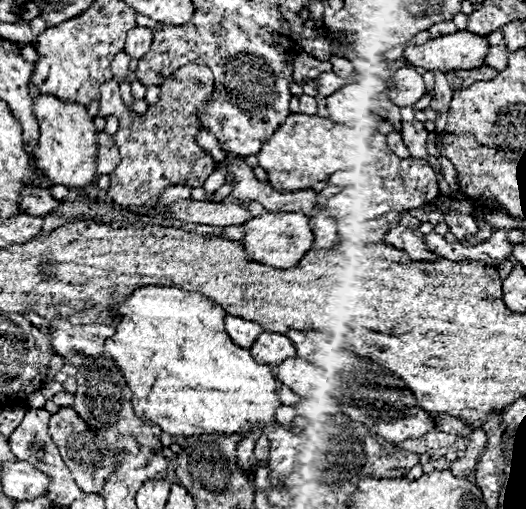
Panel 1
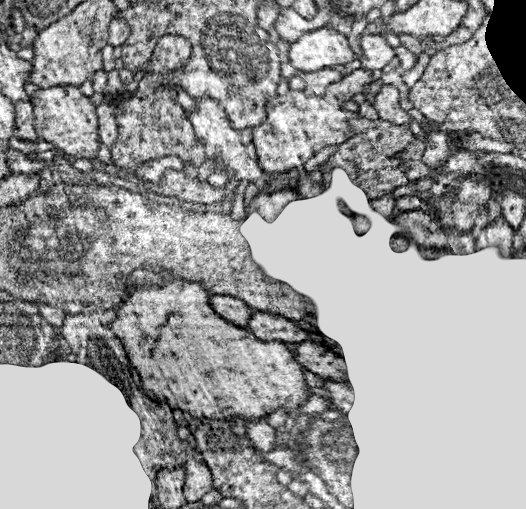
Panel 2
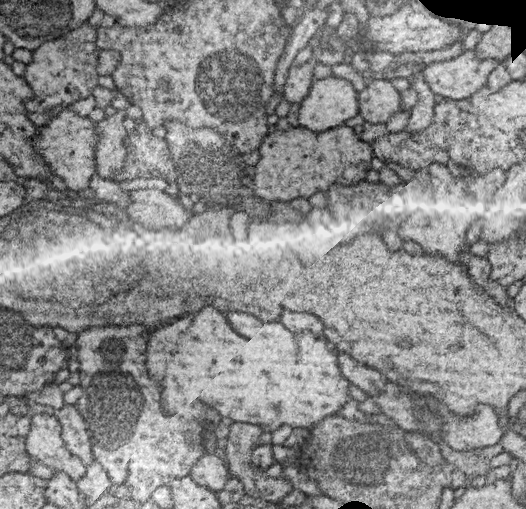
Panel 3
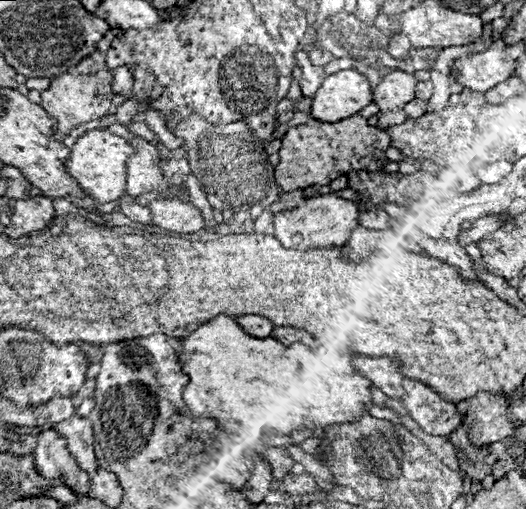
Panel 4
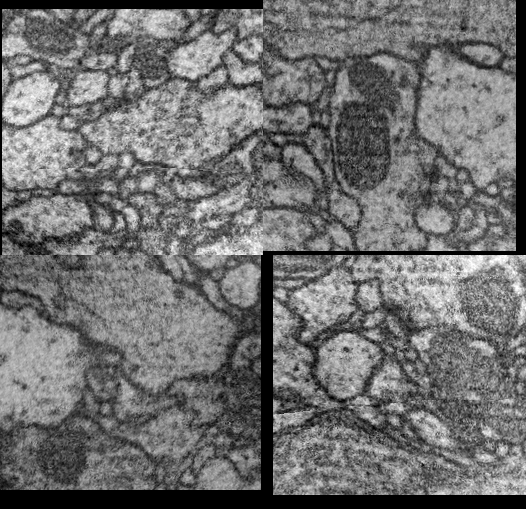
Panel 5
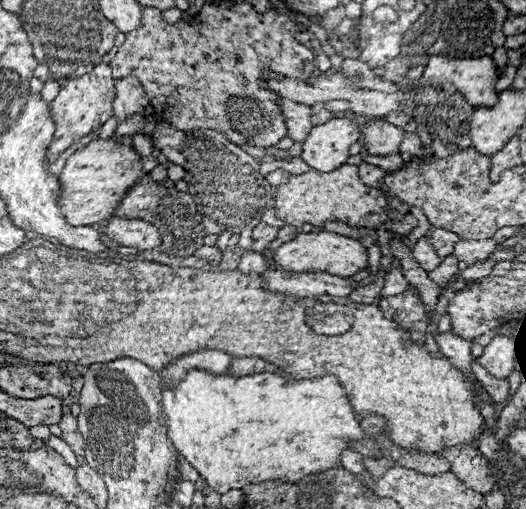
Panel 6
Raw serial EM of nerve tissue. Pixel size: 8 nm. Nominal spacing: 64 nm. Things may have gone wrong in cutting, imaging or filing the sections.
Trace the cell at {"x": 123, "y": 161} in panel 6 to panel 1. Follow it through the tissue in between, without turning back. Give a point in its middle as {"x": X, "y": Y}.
{"x": 68, "y": 148}

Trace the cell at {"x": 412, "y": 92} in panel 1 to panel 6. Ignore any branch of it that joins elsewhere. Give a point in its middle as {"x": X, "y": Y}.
{"x": 381, "y": 139}

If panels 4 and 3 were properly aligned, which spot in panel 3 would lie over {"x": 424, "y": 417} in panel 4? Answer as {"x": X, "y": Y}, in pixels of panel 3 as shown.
{"x": 412, "y": 422}

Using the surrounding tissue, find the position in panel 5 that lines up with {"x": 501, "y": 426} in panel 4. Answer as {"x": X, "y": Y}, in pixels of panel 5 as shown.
{"x": 203, "y": 414}

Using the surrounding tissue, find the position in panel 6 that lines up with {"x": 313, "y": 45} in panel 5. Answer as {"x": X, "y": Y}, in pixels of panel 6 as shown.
{"x": 58, "y": 351}

